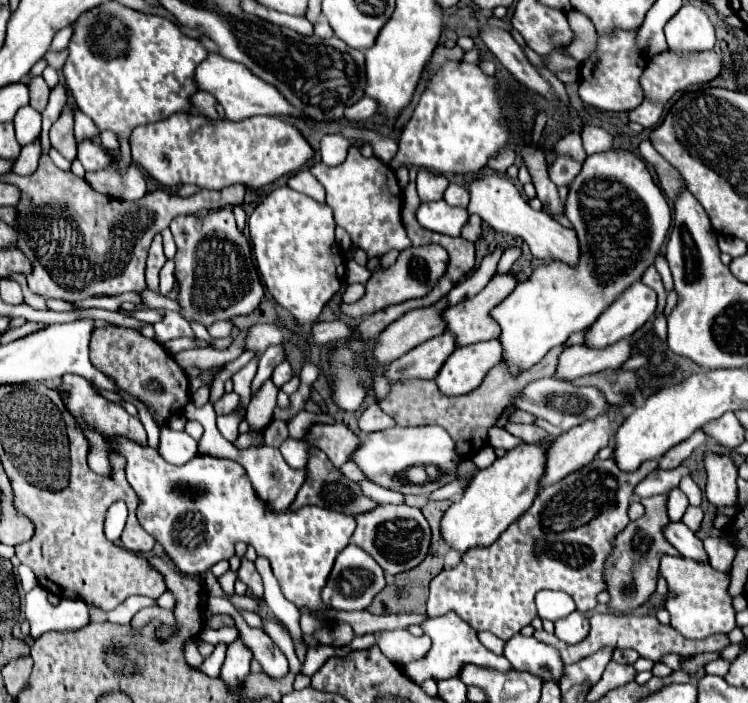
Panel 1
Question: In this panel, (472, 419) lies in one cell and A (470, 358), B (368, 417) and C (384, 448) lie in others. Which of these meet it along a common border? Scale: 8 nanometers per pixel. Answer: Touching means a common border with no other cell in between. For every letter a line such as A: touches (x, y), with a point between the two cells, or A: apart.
A: touches (466, 393)
B: touches (387, 413)
C: touches (443, 429)

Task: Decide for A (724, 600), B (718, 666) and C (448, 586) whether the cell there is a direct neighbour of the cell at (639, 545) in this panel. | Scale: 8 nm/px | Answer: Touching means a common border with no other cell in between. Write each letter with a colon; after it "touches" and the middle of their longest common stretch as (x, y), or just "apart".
A: touches (662, 557)
B: apart
C: touches (611, 554)

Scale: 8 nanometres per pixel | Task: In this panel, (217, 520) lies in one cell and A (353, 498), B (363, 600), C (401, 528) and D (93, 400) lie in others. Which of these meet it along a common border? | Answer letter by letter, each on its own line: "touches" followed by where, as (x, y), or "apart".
A: touches (322, 507)
B: touches (329, 574)
C: touches (353, 530)
D: touches (127, 437)

